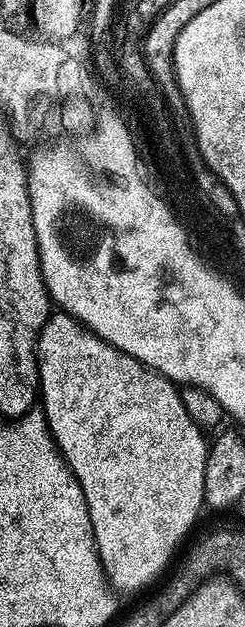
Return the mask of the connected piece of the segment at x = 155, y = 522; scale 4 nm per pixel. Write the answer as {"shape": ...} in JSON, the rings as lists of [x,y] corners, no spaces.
{"shape":[[[57,310],[50,315],[49,321],[43,326],[43,330],[37,335],[37,379],[39,381],[39,404],[45,414],[45,420],[53,435],[53,441],[65,459],[65,464],[75,474],[79,486],[83,490],[83,498],[87,498],[87,508],[91,514],[93,537],[97,543],[97,553],[101,559],[101,565],[105,571],[105,578],[118,593],[137,592],[145,588],[165,567],[173,555],[178,555],[177,547],[181,539],[193,528],[201,508],[205,504],[205,463],[209,453],[207,436],[202,429],[183,410],[183,402],[178,385],[165,376],[144,366],[134,357],[119,351],[107,341],[101,340],[93,332],[90,332],[84,324],[76,320],[68,313]]]}

